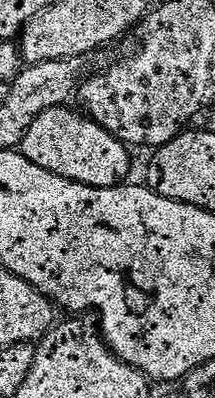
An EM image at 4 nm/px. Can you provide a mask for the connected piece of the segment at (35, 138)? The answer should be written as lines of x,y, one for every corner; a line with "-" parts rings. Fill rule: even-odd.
57,106
40,116
28,128
20,152
32,164
64,176
69,182
79,182
85,186
108,188
125,183
130,174
130,154
126,143
112,136
100,124
83,116
77,109

